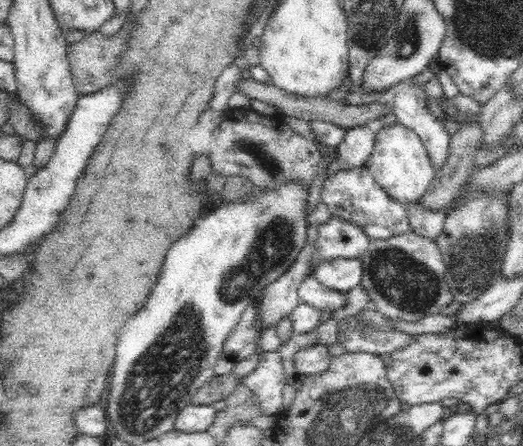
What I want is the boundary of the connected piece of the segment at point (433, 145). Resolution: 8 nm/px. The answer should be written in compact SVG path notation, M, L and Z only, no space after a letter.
M408 78L398 82L392 88L384 90L384 92L372 92L371 90L366 90L361 84L358 86L351 84L350 93L346 100L348 104L354 105L365 105L368 103L388 105L392 109L392 113L396 115L397 122L402 126L411 128L423 140L435 170L437 171L444 164L444 160L448 156L450 133L443 122L427 106L429 101L423 83L420 84L415 82L413 78Z

